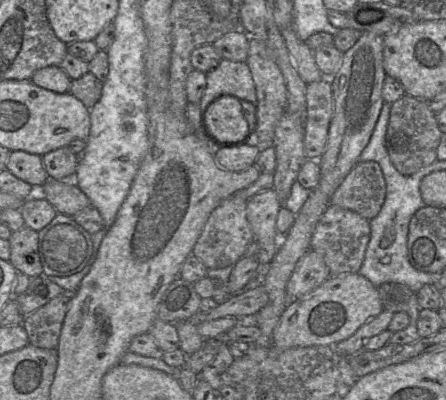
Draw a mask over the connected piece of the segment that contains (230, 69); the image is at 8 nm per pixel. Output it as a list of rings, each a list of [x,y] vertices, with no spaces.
[[[222,59],[217,67],[206,73],[206,89],[199,103],[202,114],[222,95],[231,95],[257,107],[256,87],[246,62]]]

